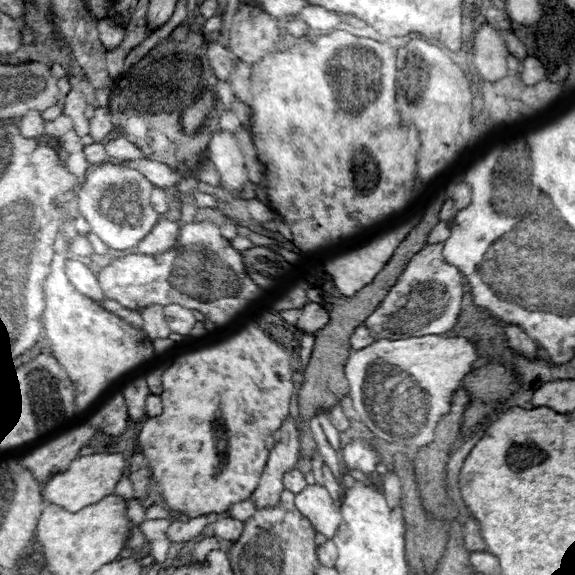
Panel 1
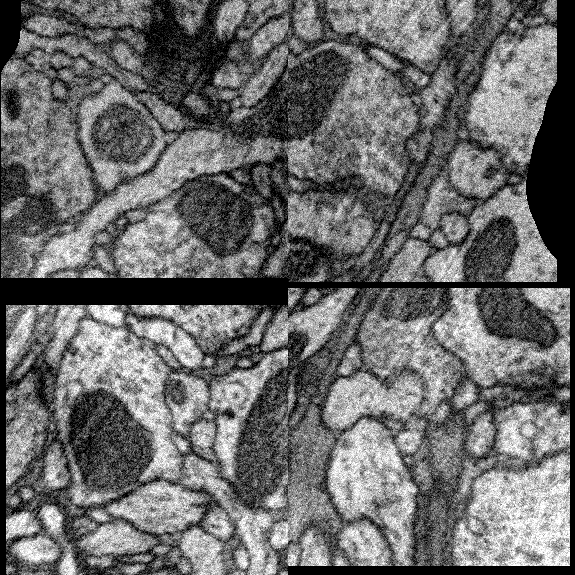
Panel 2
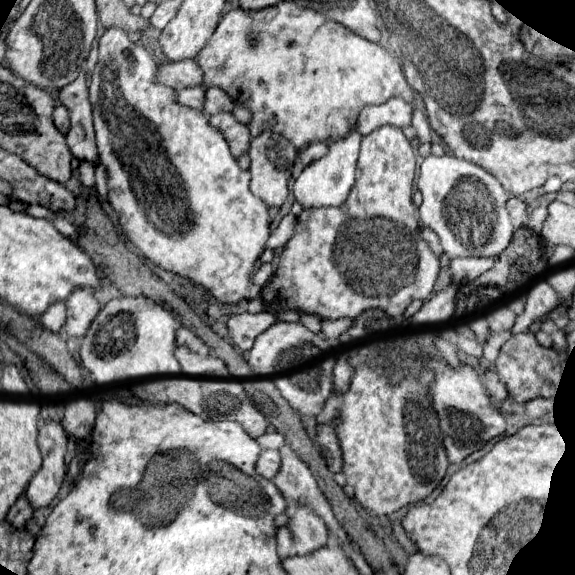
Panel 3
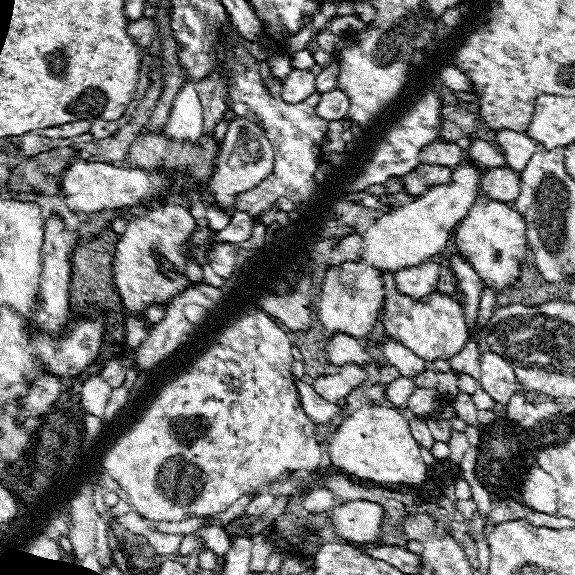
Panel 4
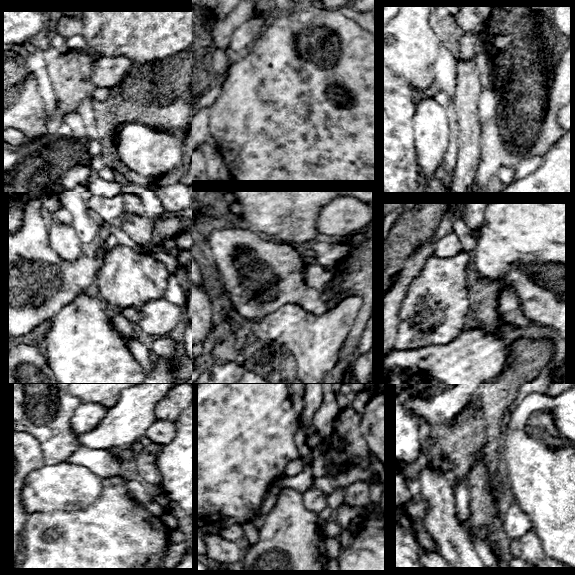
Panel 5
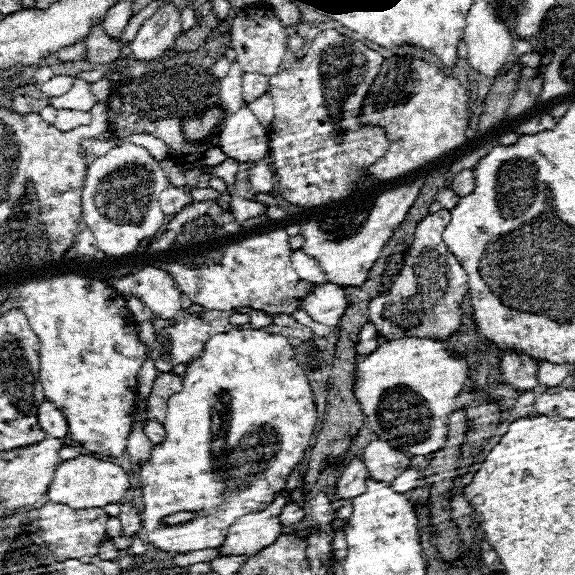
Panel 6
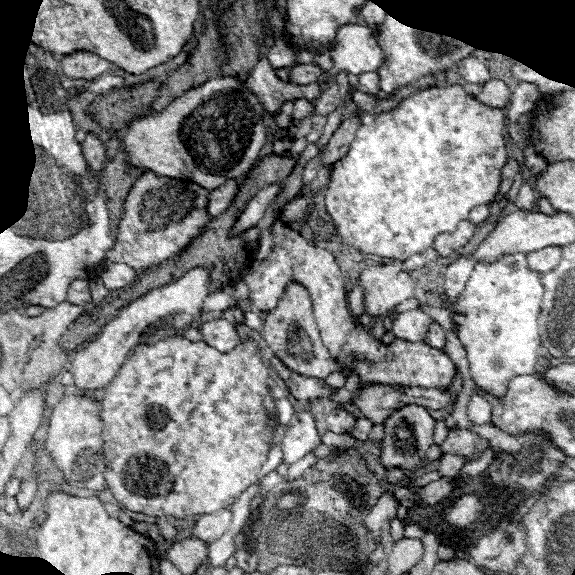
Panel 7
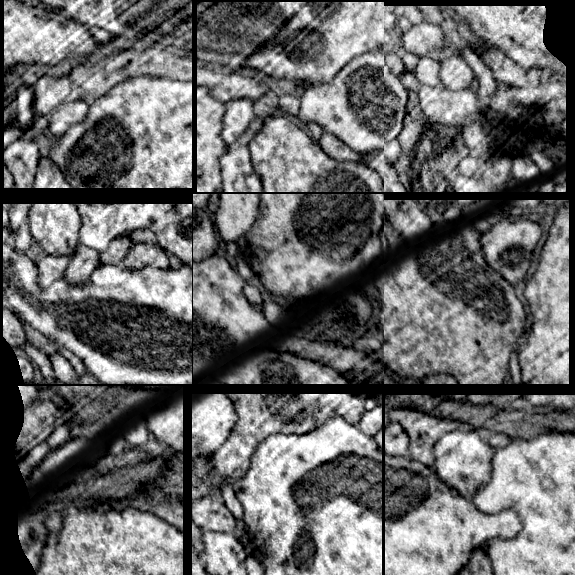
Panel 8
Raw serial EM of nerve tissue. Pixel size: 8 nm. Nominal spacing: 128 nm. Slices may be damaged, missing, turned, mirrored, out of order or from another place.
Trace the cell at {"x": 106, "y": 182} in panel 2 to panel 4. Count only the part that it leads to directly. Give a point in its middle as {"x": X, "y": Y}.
{"x": 397, "y": 354}

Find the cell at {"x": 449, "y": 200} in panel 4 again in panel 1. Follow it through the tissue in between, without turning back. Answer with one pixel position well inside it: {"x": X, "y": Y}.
{"x": 57, "y": 451}

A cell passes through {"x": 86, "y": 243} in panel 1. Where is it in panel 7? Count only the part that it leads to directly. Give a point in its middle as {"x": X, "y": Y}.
{"x": 462, "y": 441}

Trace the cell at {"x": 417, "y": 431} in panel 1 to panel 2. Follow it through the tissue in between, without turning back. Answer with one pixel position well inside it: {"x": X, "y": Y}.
{"x": 361, "y": 396}

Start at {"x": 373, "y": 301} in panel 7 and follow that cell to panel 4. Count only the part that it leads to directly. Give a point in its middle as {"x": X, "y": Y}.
{"x": 352, "y": 296}

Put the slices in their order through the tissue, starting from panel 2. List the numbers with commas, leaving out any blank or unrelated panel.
2, 8, 3, 6, 1, 7, 5, 4

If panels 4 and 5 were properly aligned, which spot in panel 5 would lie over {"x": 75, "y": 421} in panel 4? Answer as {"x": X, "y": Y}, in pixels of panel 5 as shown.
{"x": 507, "y": 142}

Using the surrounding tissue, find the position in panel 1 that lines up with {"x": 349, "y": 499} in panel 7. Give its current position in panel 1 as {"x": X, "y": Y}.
{"x": 147, "y": 136}

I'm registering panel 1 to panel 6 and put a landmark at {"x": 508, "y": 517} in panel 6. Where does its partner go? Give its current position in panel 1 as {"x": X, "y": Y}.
{"x": 493, "y": 512}

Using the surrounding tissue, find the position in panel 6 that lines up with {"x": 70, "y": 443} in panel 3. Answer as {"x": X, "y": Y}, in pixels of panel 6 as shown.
{"x": 534, "y": 390}

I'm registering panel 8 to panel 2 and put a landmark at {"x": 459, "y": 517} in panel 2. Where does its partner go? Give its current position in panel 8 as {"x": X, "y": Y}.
{"x": 102, "y": 508}

